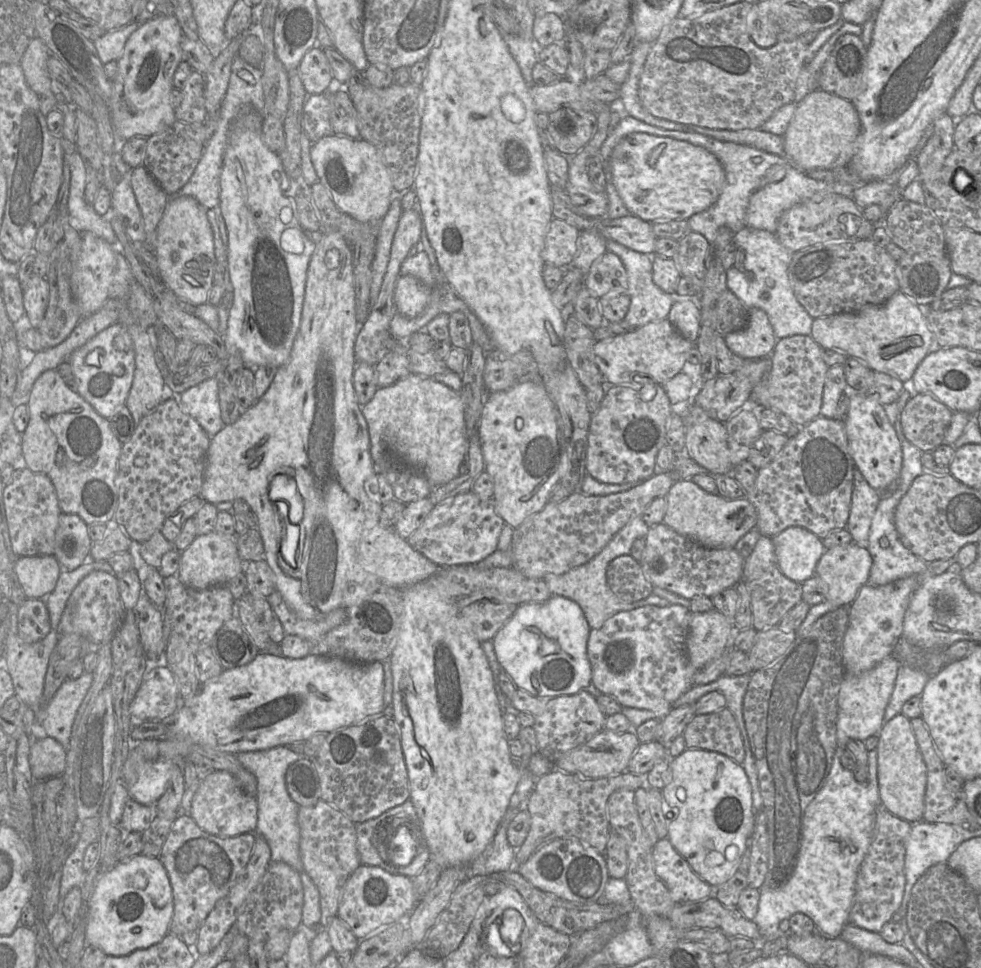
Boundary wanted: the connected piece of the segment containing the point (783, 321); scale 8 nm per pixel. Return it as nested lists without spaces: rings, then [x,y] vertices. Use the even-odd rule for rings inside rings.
[[[745,226],[733,236],[734,245],[745,252],[742,269],[731,267],[726,270],[727,288],[748,308],[758,308],[765,311],[773,327],[776,339],[793,335],[810,335],[813,319],[795,297],[788,268],[793,254],[777,239],[775,233]],[[745,271],[754,273],[754,279],[749,281]]]

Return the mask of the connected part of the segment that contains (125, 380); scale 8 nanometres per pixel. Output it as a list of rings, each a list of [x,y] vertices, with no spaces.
[[[120,322],[104,329],[69,358],[77,385],[77,393],[102,417],[109,419],[125,404],[135,371],[135,351],[126,326]]]

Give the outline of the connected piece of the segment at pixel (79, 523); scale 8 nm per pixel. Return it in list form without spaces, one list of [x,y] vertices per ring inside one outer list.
[[[61,513],[53,555],[62,569],[74,570],[84,562],[95,561],[89,555],[92,544],[88,524],[76,514]]]

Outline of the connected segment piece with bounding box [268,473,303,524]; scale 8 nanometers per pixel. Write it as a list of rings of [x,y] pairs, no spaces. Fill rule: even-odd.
[[[281,473],[274,476],[269,483],[269,499],[275,503],[285,501],[288,505],[288,519],[298,524],[303,517],[303,501],[297,490],[294,478]]]

